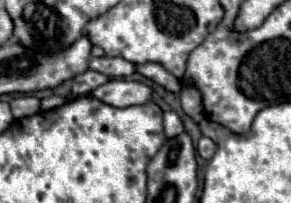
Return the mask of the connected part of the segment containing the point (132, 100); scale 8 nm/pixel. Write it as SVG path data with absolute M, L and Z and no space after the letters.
M111 79L109 83L91 91L91 97L111 105L111 107L133 107L147 103L151 97L151 89L139 81Z

